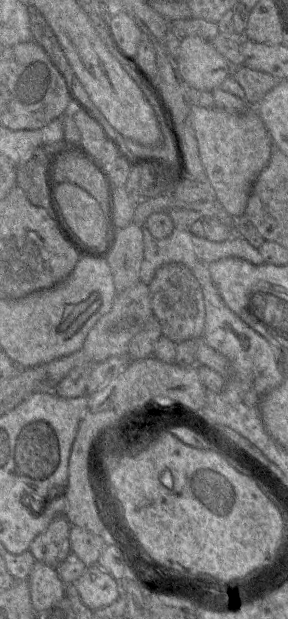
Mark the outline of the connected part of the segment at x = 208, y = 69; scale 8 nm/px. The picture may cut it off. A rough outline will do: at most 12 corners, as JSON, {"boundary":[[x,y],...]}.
{"boundary":[[187,36],[176,56],[188,87],[211,92],[231,74],[210,41]]}

